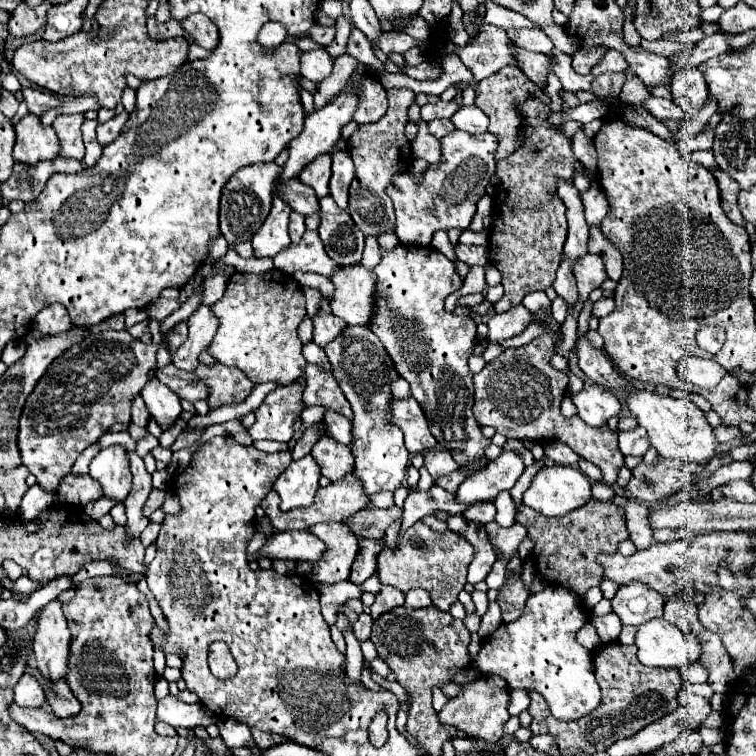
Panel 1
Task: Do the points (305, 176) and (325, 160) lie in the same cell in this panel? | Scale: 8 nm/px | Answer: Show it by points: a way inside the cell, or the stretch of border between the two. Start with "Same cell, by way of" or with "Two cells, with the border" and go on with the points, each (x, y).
Same cell, by way of (310, 179)

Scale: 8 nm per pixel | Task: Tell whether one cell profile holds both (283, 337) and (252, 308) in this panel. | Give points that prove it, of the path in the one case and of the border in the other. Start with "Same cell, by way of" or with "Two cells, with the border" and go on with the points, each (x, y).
Same cell, by way of (283, 332), (268, 330)

